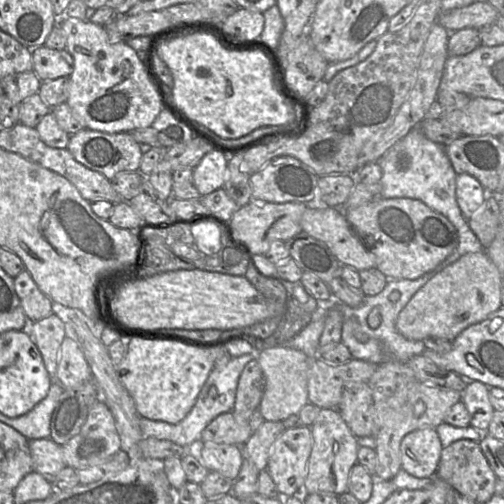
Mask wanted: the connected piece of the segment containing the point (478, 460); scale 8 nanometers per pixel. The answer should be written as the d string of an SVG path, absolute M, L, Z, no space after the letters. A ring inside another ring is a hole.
M466 439L457 440L443 448L435 476L447 482L457 494L476 503L488 502L495 495L498 479L479 442Z

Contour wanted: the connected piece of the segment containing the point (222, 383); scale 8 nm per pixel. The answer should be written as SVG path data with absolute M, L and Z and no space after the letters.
M246 354L239 357L233 357L225 366L215 366L208 376L208 379L200 391L197 400L188 413L188 415L179 423L171 424L163 421L154 421L144 417L140 417L140 429L143 438L155 437L161 440L171 441L185 449L188 452L195 452L201 445L201 435L203 430L213 421L218 415L231 412L236 397L238 380L245 365L252 361L251 354Z

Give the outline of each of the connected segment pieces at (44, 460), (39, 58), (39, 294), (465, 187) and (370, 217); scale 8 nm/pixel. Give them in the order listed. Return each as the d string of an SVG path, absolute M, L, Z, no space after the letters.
M50 438L29 440L33 470L53 484L58 473L66 466L62 446Z
M46 46L31 48L33 70L41 81L68 77L73 70L73 57L67 50Z
M27 270L14 279L15 291L28 320L38 321L53 314L53 302L37 286Z
M467 173L457 175L456 200L466 219L481 209L486 197L485 188L475 177Z
M381 199L351 209L343 208L343 212L354 232L375 255L376 269L386 277L417 279L433 271L459 244L457 229L451 221L420 200Z

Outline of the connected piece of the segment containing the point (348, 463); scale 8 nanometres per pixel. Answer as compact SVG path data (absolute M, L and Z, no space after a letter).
M320 409L310 429L313 446L302 493L329 492L340 495L348 492L349 473L357 463L357 454L360 448L357 437L335 409Z

